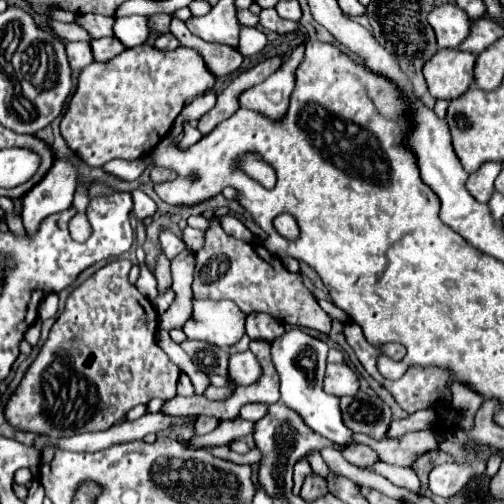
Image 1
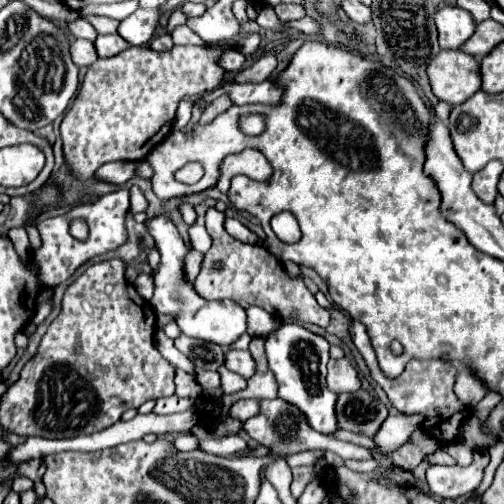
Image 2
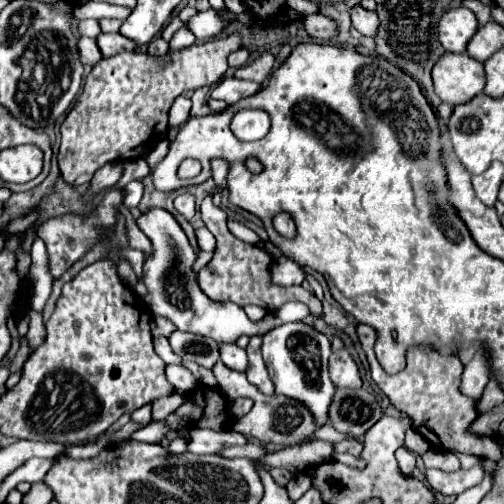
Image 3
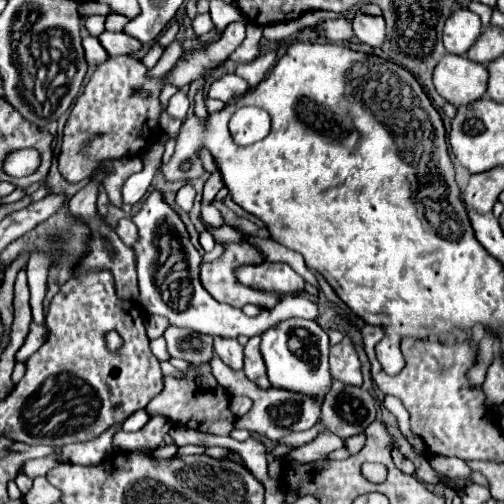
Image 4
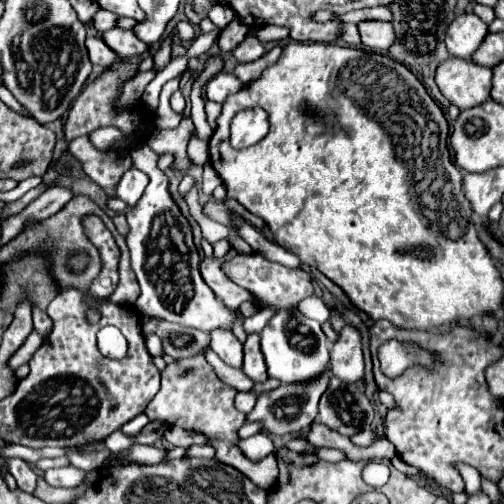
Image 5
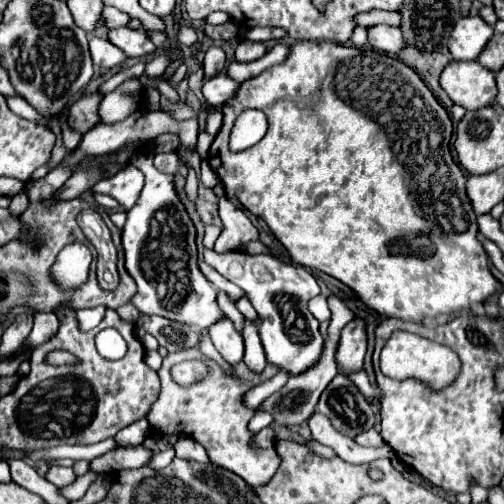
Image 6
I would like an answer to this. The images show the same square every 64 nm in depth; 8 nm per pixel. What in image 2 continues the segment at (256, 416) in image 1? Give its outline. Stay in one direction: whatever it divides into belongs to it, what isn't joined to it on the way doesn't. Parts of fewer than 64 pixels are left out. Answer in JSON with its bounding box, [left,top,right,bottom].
[228,399,259,420]

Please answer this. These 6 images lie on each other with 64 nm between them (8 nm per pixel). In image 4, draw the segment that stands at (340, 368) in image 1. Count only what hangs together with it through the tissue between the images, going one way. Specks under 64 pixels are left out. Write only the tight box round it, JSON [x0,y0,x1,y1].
[330,336,362,386]

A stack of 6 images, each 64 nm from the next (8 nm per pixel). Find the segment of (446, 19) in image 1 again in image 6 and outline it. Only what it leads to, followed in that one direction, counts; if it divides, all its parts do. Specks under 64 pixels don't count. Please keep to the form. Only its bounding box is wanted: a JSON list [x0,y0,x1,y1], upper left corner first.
[448,16,494,60]

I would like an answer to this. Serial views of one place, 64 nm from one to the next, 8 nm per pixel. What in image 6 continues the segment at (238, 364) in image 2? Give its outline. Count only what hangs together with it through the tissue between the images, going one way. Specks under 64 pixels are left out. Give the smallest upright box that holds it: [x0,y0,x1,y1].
[210,318,244,364]

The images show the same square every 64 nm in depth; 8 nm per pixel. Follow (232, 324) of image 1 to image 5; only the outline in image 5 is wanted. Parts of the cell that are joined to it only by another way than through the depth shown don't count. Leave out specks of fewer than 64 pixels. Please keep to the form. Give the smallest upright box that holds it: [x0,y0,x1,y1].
[126,144,330,334]

